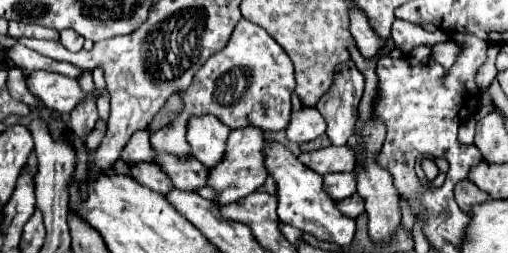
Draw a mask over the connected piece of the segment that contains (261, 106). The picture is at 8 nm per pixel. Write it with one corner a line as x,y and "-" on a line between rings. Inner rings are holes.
241,19
237,23
229,43
225,45
225,49
221,49
219,53
209,57
209,61
195,73
189,89
179,93
181,101
183,101
181,113
169,125
161,127
159,131
155,131
151,135
151,147
157,153
169,153
169,155
175,155
181,159
193,157
185,135
187,135
187,123
195,115
215,115
219,121
227,123
229,129
257,125
263,131
283,131
289,123
289,117
291,117
291,93
293,93
293,89
295,89
295,75
293,75
293,63
291,63
289,55
281,49
281,45
263,27
259,27
247,19

